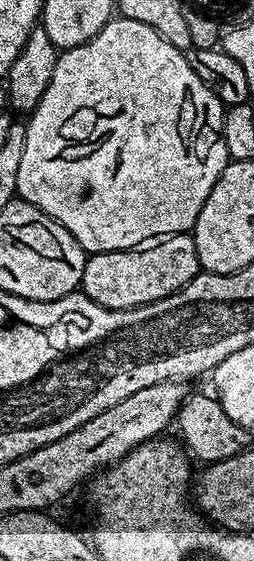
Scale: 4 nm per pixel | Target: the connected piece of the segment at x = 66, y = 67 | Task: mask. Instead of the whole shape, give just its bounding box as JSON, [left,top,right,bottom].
[17,18,230,254]

